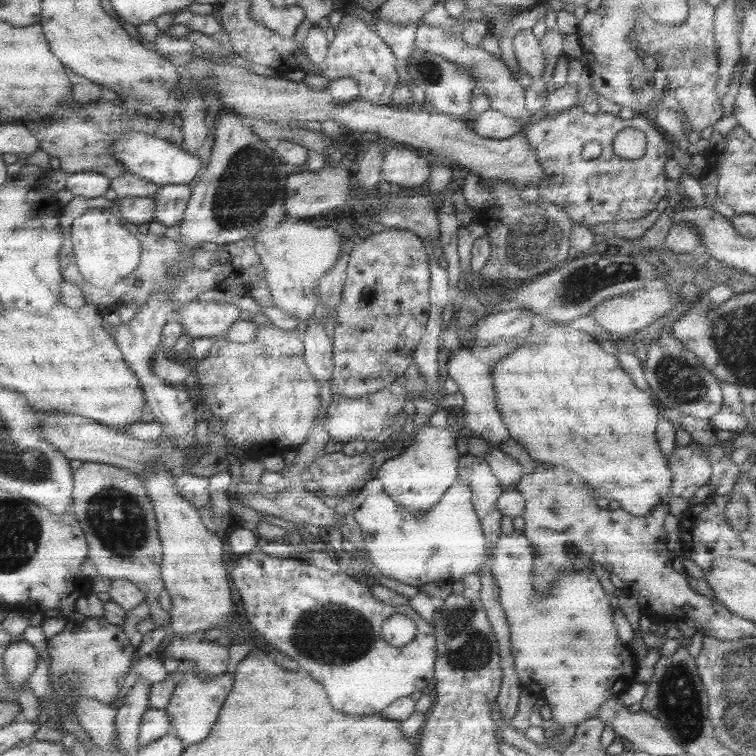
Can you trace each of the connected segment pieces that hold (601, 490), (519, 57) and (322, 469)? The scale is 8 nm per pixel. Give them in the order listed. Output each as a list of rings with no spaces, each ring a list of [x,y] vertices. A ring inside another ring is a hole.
[[[551,324],[551,326],[546,329],[546,332],[540,332],[540,338],[536,336],[536,334],[530,334],[528,338],[526,338],[526,344],[522,346],[522,348],[516,348],[514,350],[514,354],[510,354],[510,356],[506,356],[506,358],[502,358],[500,362],[495,362],[492,363],[492,380],[494,382],[493,387],[494,387],[494,392],[495,392],[495,398],[496,402],[498,402],[498,410],[500,410],[500,414],[502,414],[502,418],[504,418],[504,424],[507,426],[507,429],[510,430],[510,436],[520,445],[526,452],[535,460],[538,461],[539,463],[543,464],[548,464],[551,466],[559,466],[561,465],[562,467],[565,467],[568,470],[574,470],[574,468],[578,468],[578,470],[575,470],[579,478],[582,478],[582,482],[584,484],[588,484],[590,488],[593,490],[598,490],[598,496],[601,496],[602,498],[606,498],[608,500],[616,500],[618,504],[620,504],[620,509],[628,512],[631,516],[634,517],[648,517],[650,515],[650,512],[654,511],[656,509],[656,505],[660,505],[663,502],[669,502],[669,499],[671,499],[671,484],[672,484],[672,471],[669,469],[669,462],[668,459],[663,455],[663,452],[660,450],[658,441],[656,438],[654,438],[654,432],[655,432],[655,427],[658,424],[659,418],[658,418],[658,412],[660,412],[662,409],[660,406],[660,410],[656,410],[652,404],[654,404],[654,400],[646,394],[646,392],[642,392],[640,388],[636,388],[634,386],[634,382],[628,378],[628,374],[620,368],[620,364],[618,364],[618,360],[614,358],[614,356],[606,356],[606,352],[602,350],[602,346],[600,344],[596,344],[596,342],[592,342],[590,340],[590,334],[588,332],[578,332],[578,330],[570,330],[572,328],[571,324],[564,324],[564,327],[560,328],[554,324]]]
[[[532,30],[518,31],[512,40],[514,56],[521,70],[524,70],[534,81],[542,79],[545,70],[545,57],[540,47],[539,40],[534,36]]]
[[[364,451],[358,455],[345,455],[343,452],[334,453],[330,457],[318,458],[316,463],[310,468],[310,478],[320,484],[320,494],[322,496],[337,496],[343,498],[351,492],[358,482],[367,478],[373,464],[373,458]]]

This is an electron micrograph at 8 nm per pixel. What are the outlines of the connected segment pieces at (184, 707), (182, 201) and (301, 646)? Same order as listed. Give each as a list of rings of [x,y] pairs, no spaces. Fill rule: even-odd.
[[[194,670],[185,672],[167,711],[171,716],[173,731],[183,738],[188,747],[200,744],[210,736],[211,730],[219,721],[224,703],[233,691],[235,682],[236,675],[230,672],[208,680],[197,677]]]
[[[169,185],[160,189],[157,200],[155,220],[163,225],[176,226],[183,223],[183,217],[193,197],[193,188],[189,185]]]
[[[257,550],[251,554],[237,557],[236,566],[232,568],[232,576],[234,584],[238,588],[238,591],[240,591],[242,608],[244,608],[244,612],[246,612],[248,622],[250,622],[252,628],[254,628],[254,634],[259,636],[266,647],[280,651],[280,653],[283,653],[286,657],[296,661],[299,669],[306,671],[312,678],[315,678],[316,682],[322,684],[334,710],[340,710],[342,714],[350,714],[350,716],[372,716],[372,714],[379,714],[381,710],[384,710],[384,708],[399,698],[410,697],[410,694],[413,692],[432,692],[435,687],[434,664],[436,661],[436,641],[431,623],[426,622],[426,620],[420,617],[409,605],[390,606],[376,600],[376,598],[370,594],[370,583],[365,577],[359,577],[353,574],[332,574],[328,572],[328,570],[326,571],[317,567],[316,563],[304,562],[300,558],[272,558],[272,556],[262,554],[262,552],[258,552]],[[393,614],[409,615],[416,623],[416,636],[412,642],[406,644],[406,646],[391,646],[388,642],[384,642],[385,640],[381,637],[382,625]]]

